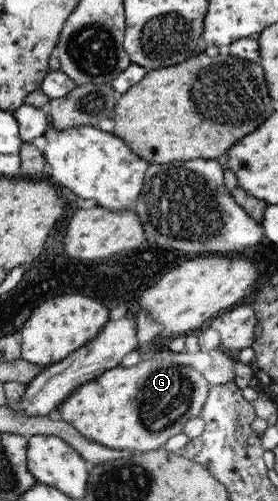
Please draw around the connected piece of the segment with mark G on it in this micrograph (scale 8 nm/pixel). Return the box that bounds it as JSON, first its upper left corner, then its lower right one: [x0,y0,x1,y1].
[57,348,210,453]

